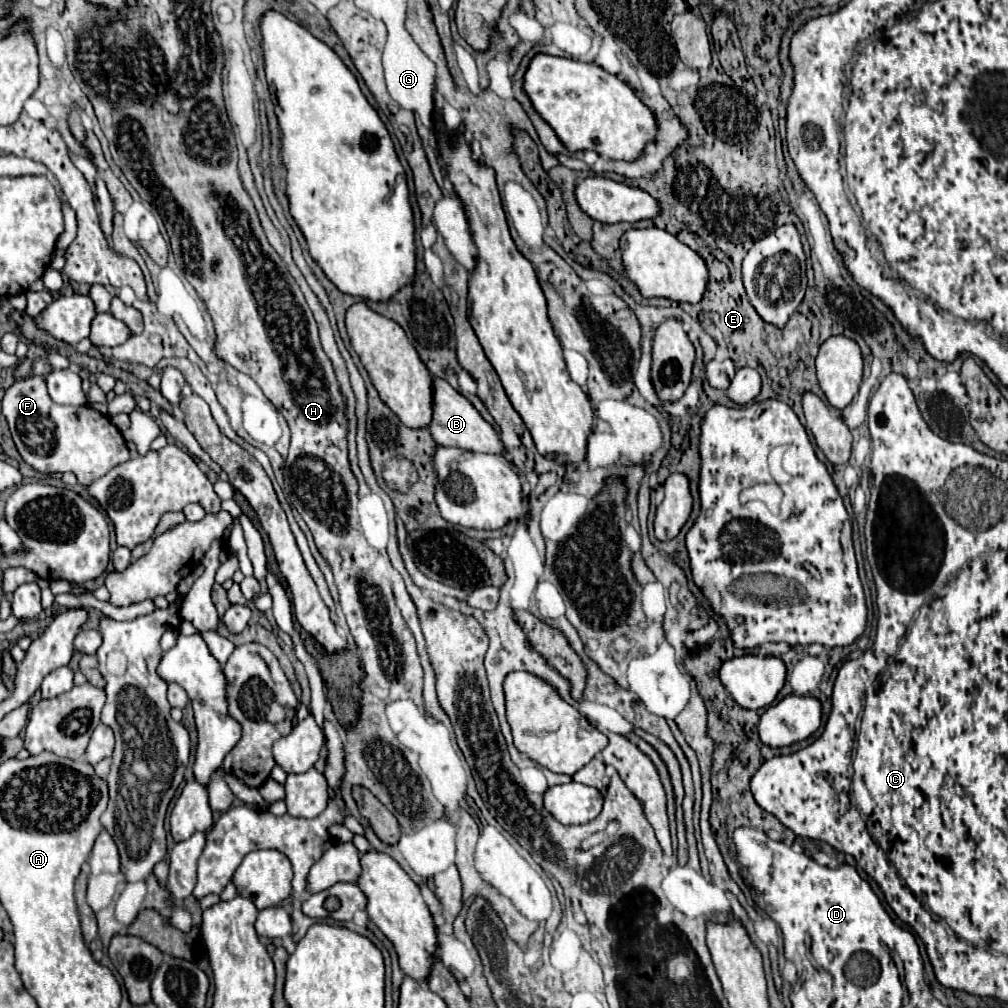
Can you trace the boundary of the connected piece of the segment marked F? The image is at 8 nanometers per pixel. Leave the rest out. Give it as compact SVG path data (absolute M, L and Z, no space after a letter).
M43 376L13 382L3 396L3 414L21 458L41 474L75 472L77 480L87 486L131 458L121 432L107 416L91 406L55 404L47 394Z

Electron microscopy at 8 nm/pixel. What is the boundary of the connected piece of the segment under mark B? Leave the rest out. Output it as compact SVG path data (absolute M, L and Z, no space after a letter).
M435 378L433 382L433 402L435 402L435 414L433 414L433 424L429 426L431 436L437 440L439 446L445 448L461 448L469 452L481 452L481 454L505 454L505 446L495 432L495 428L477 412L477 408L453 386L449 386L445 380Z

